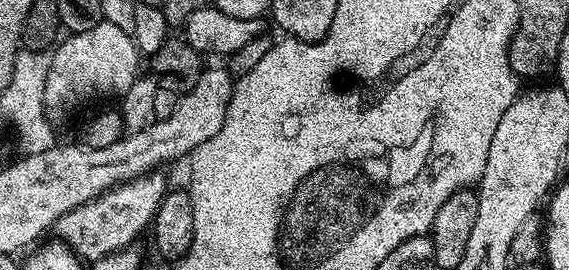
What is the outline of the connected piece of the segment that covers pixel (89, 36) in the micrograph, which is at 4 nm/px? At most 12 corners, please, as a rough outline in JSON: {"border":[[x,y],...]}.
{"border":[[104,21],[52,48],[45,111],[58,121],[139,77],[130,32]]}

